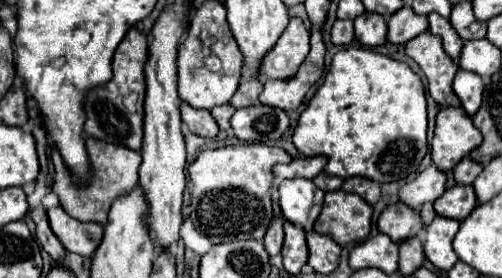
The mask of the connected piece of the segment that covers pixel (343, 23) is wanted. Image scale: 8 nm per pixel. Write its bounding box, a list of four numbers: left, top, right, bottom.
[331,20,355,46]

